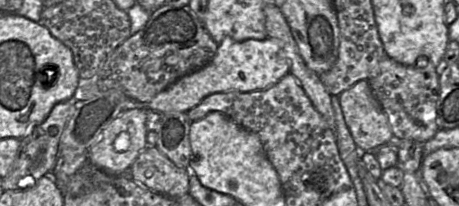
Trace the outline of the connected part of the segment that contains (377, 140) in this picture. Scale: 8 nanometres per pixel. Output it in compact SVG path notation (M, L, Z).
M360 80L338 95L345 123L362 151L394 141L386 113L374 96L368 80Z

